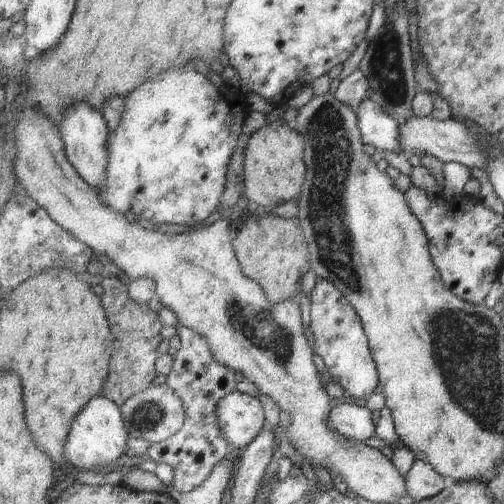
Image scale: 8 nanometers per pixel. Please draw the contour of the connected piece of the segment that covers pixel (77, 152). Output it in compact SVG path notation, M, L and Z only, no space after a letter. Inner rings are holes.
M77 102L69 106L63 112L61 118L60 133L62 134L66 148L67 158L72 162L77 172L95 190L101 190L107 180L107 164L109 164L109 152L107 152L107 142L109 142L110 129L101 112L93 112L93 108L85 102Z

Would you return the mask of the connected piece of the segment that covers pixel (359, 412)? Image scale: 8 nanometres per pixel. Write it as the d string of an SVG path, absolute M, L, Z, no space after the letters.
M339 403L333 406L329 424L335 432L356 441L369 440L371 436L375 436L377 430L377 425L373 422L373 412L362 403Z

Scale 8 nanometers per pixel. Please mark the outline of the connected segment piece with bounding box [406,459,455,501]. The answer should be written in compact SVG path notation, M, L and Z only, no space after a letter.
M421 459L415 460L406 480L409 495L419 501L433 498L455 483L453 478L441 476L431 464Z

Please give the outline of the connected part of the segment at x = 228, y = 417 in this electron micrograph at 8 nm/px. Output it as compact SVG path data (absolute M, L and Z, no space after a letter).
M239 391L222 398L215 414L221 426L221 436L230 444L231 450L249 446L267 426L265 410L259 399Z

